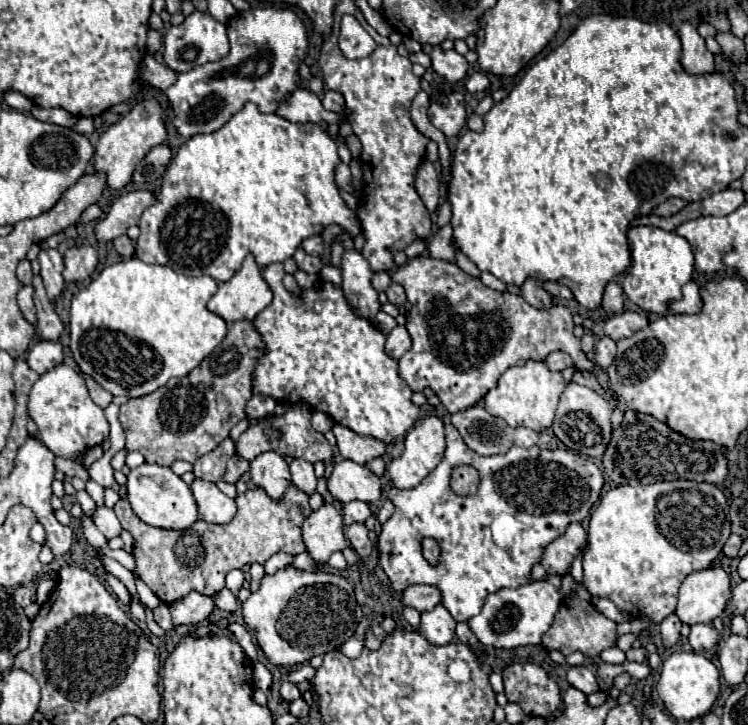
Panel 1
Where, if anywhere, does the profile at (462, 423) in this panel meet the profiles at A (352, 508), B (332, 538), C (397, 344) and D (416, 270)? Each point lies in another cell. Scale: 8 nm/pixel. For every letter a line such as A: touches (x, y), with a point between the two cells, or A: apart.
A: apart
B: apart
C: apart
D: touches (465, 409)

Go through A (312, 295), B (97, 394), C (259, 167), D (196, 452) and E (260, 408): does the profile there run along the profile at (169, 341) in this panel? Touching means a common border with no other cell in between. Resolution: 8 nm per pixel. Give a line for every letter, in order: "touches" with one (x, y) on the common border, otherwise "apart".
A: apart
B: touches (98, 383)
C: touches (174, 270)
D: touches (187, 373)
E: apart

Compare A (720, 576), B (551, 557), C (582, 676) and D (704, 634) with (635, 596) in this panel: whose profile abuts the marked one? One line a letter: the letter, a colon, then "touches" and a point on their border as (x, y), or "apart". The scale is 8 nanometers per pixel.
A: touches (682, 582)
B: touches (587, 541)
C: apart
D: apart

